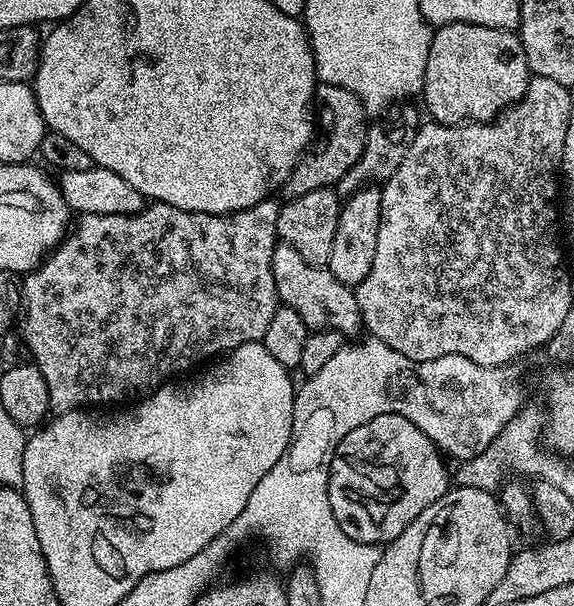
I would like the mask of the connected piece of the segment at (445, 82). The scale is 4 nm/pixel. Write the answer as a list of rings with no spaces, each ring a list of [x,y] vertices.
[[[448,23],[447,25],[439,25],[433,30],[430,38],[430,46],[428,47],[428,67],[424,67],[424,83],[422,84],[421,100],[426,100],[426,109],[431,113],[433,120],[440,125],[460,125],[471,121],[492,121],[498,114],[509,109],[511,105],[515,105],[524,95],[524,91],[528,87],[531,79],[531,71],[526,62],[524,55],[524,47],[522,40],[519,39],[517,32],[509,29],[493,29],[492,27],[480,27],[472,23]]]

